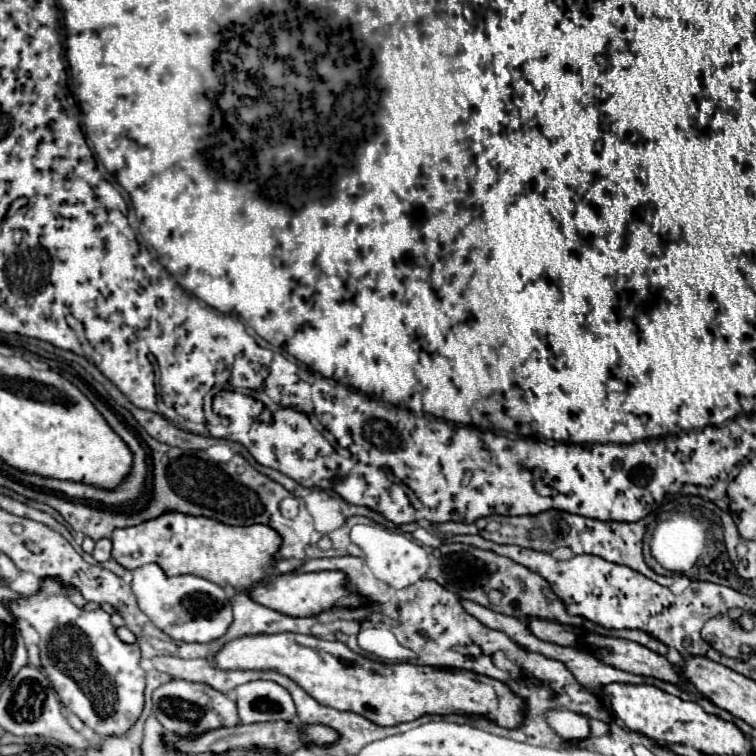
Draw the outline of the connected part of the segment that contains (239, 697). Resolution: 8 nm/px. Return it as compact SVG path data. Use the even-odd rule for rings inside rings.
M256 680L238 686L234 692L242 724L296 720L296 708L290 694L274 682Z

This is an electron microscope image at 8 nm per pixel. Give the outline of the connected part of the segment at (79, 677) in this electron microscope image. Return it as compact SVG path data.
M48 578L42 582L38 594L22 598L12 604L12 614L28 620L40 634L40 660L50 678L60 702L72 710L86 726L100 736L124 736L132 724L140 718L144 708L144 670L140 668L140 652L136 644L126 644L114 634L110 614L104 610L80 610L68 600L68 588L62 588L56 580Z

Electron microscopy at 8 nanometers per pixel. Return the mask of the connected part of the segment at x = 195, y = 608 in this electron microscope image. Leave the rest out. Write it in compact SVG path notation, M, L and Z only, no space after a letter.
M146 564L136 568L132 580L132 592L138 606L146 616L168 636L182 642L210 642L224 636L226 628L232 624L232 608L224 590L200 576L172 576L168 578L158 564Z

